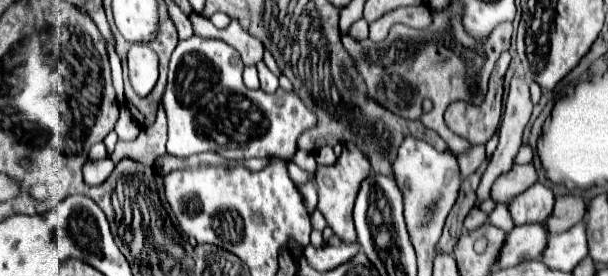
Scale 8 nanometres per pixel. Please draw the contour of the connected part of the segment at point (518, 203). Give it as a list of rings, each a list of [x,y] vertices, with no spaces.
[[[536,183],[512,199],[510,213],[516,225],[542,223],[546,221],[546,217],[550,217],[552,207],[554,207],[554,191],[542,183]]]

